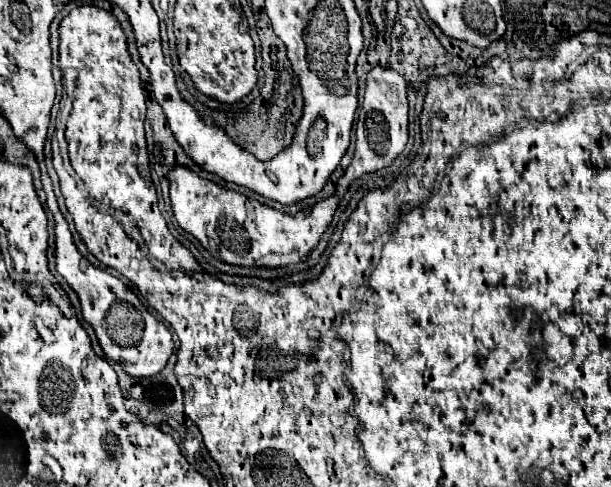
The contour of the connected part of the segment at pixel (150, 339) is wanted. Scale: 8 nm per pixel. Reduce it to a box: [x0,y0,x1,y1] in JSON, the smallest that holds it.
[41,168,173,378]

